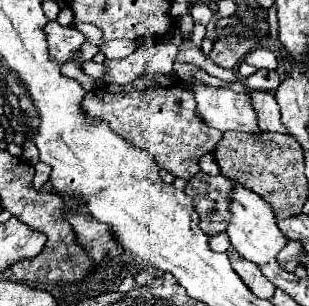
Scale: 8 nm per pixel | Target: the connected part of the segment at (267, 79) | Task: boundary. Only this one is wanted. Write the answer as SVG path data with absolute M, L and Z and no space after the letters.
M257 70L255 74L245 78L245 86L249 90L263 90L263 92L275 92L281 84L281 78L275 70Z

